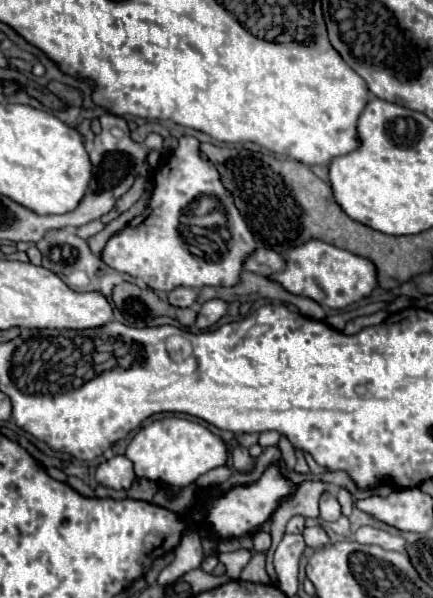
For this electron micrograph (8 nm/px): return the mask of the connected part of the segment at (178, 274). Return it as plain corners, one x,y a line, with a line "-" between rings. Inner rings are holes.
185,137
185,143
169,155
167,171
169,173
153,175
155,189
147,207
149,215
135,217
121,233
111,237
101,253
103,261
117,271
143,279
153,291
169,293
175,287
201,289
207,285
237,285
243,261
257,245
231,193
223,187
215,165
201,157
195,137
-
201,197
211,197
219,203
219,213
207,215
209,219
215,217
213,223
199,223
195,211
185,213
187,207

